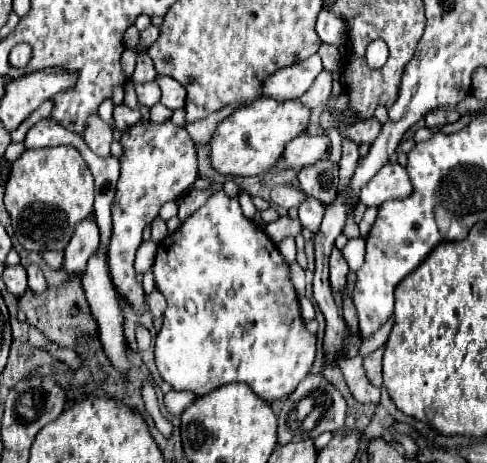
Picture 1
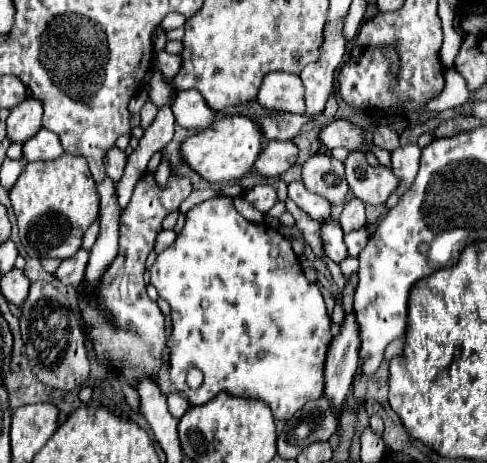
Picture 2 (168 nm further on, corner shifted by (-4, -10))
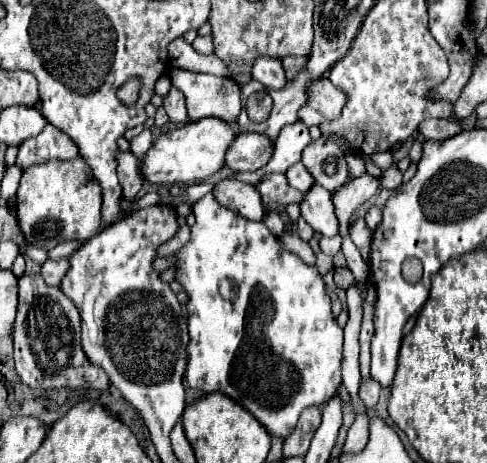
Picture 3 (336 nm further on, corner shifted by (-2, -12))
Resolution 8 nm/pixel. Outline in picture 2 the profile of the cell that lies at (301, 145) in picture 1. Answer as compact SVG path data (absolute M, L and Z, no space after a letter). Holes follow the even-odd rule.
M265 140L253 168L261 176L281 176L295 164L295 160L297 160L297 146L293 142Z

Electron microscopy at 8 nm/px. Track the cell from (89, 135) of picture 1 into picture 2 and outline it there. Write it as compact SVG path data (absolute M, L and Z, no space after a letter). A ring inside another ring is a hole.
M117 146L113 150L109 150L109 154L105 156L105 170L107 170L109 178L113 178L113 182L121 180L125 164L127 164L127 154L123 150L119 150Z

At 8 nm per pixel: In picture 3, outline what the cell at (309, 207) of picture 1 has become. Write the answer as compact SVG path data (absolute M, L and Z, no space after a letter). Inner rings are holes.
M297 162L295 166L291 166L289 170L287 170L287 180L289 180L289 184L291 184L291 188L295 188L295 190L299 190L301 194L307 194L307 188L311 188L311 184L315 184L315 180L313 180L313 176L305 170L305 166L301 164L301 162Z

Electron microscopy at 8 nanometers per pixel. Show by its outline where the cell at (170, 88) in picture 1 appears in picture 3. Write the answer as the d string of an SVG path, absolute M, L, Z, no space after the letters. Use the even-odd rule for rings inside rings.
M179 68L169 70L173 86L177 86L187 100L187 116L191 122L215 116L237 128L237 116L241 110L237 82L225 80L225 76L185 72Z

